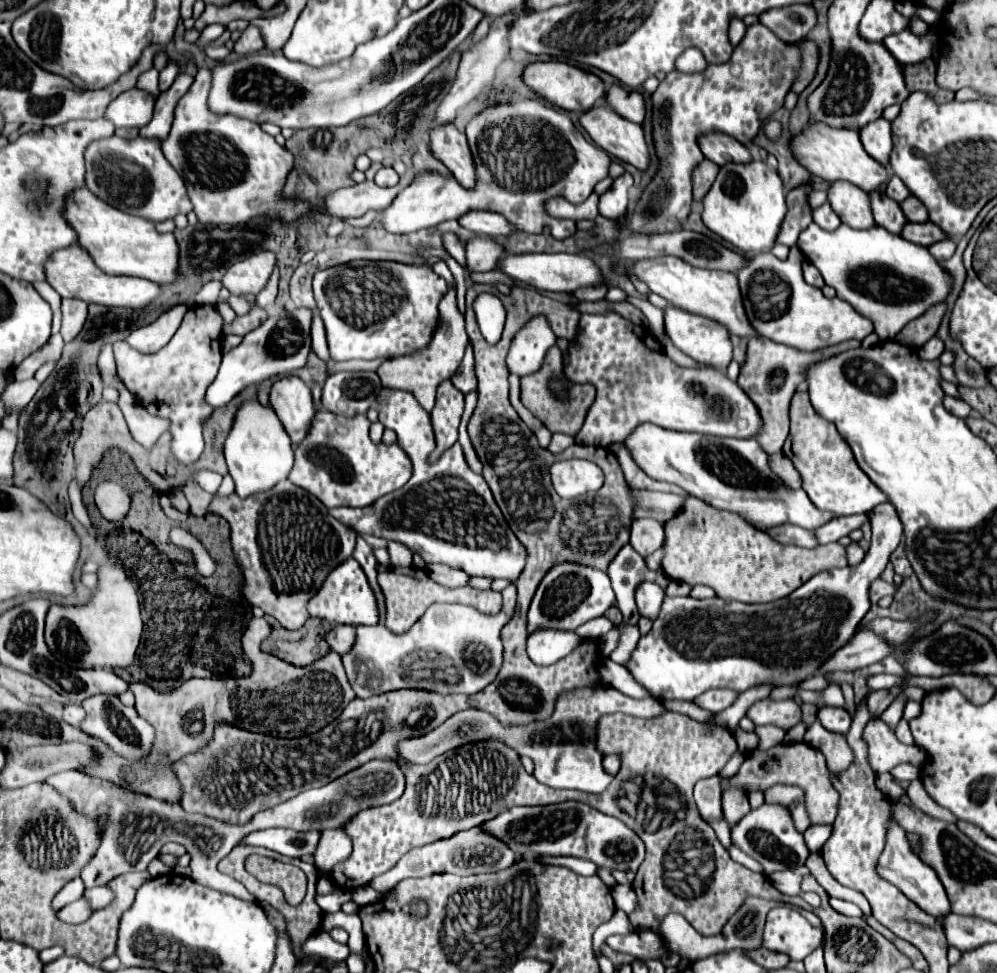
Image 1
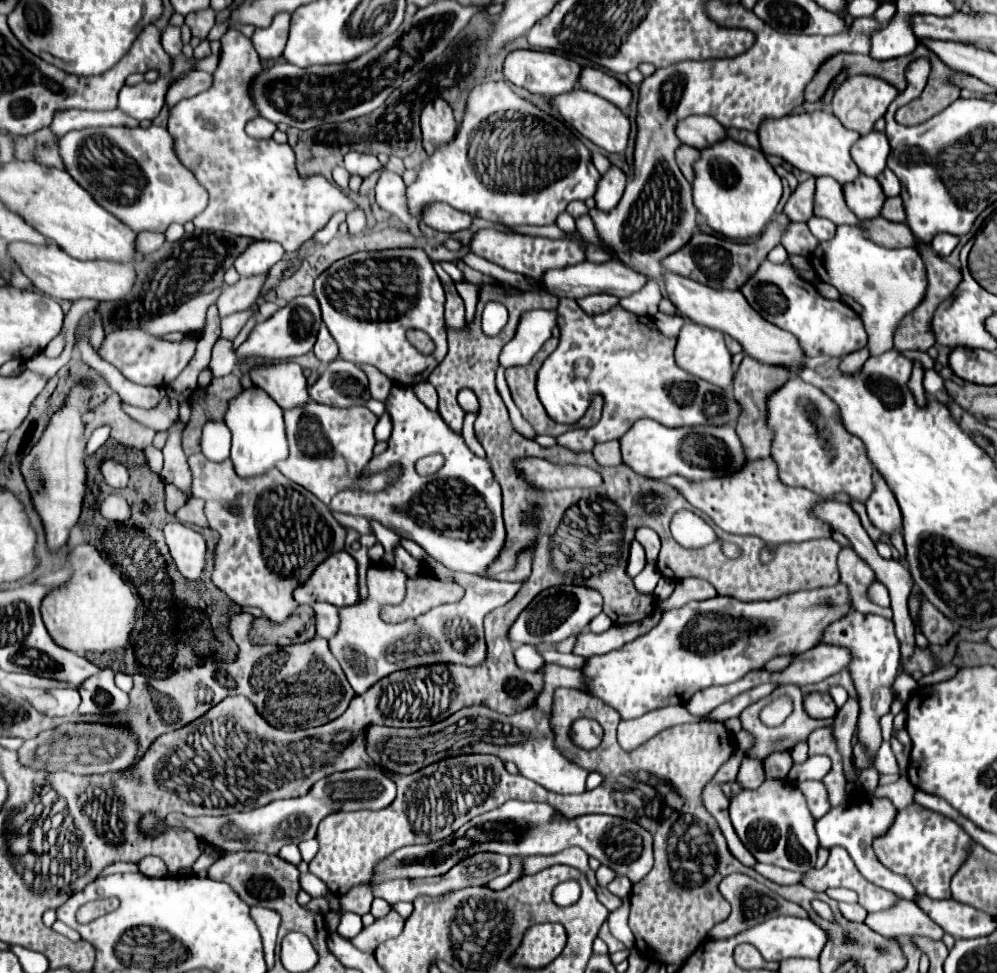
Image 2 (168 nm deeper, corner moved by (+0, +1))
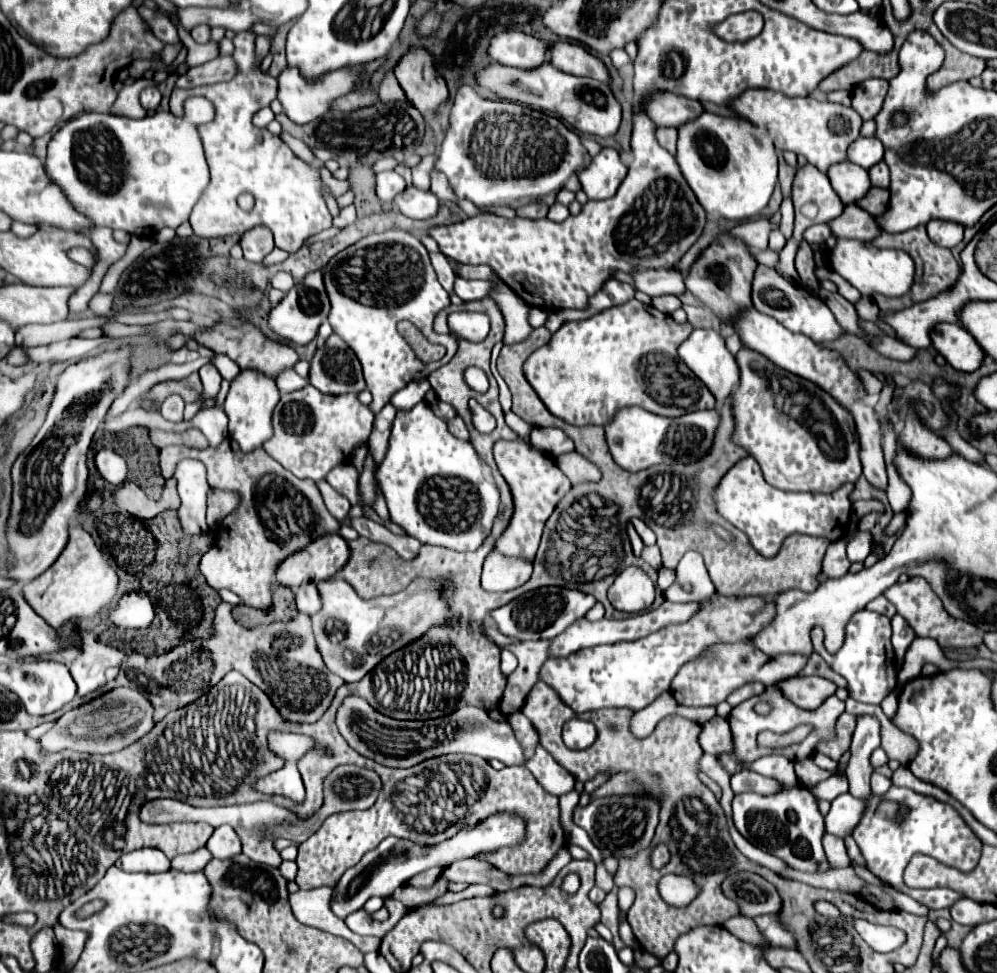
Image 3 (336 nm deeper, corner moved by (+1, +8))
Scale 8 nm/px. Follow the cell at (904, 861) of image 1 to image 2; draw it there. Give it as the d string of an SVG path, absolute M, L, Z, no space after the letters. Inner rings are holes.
M866 797L862 803L860 799L850 803L842 803L838 807L832 807L822 819L816 821L816 833L818 833L818 839L820 839L820 847L826 847L826 849L832 849L832 847L844 847L854 865L858 867L858 871L874 885L878 887L884 887L892 893L896 893L898 897L904 897L908 901L912 901L916 897L916 891L914 887L910 885L910 881L906 877L900 877L892 871L888 871L884 865L880 865L880 861L876 859L874 851L872 851L872 839L876 835L882 835L888 831L888 827L892 825L896 817L896 807L892 805L892 801L888 801L888 797L880 799L880 797Z

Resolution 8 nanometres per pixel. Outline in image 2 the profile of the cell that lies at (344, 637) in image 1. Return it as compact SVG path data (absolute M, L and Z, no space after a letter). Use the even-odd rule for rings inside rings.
M316 603L312 605L316 613L316 635L328 639L338 629L338 609L328 603Z

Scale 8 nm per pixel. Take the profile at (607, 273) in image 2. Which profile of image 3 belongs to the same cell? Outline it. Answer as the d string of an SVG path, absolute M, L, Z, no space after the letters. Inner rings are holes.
M631 270L633 286L639 292L645 292L649 296L661 296L661 294L675 294L679 296L683 286L683 276L675 270Z

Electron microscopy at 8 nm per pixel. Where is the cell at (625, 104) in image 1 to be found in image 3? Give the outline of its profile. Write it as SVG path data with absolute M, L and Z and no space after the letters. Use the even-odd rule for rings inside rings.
M557 42L551 46L551 64L559 68L561 72L573 74L573 76L585 76L599 82L611 82L611 76L605 68L605 64L589 54L583 46L569 44L569 42Z

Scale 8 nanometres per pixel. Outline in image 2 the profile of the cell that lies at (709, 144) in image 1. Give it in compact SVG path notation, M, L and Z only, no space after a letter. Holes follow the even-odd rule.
M692 115L692 117L686 117L684 121L680 121L676 125L676 135L680 137L682 143L692 145L696 149L704 149L706 145L712 145L712 143L724 139L726 131L712 117Z

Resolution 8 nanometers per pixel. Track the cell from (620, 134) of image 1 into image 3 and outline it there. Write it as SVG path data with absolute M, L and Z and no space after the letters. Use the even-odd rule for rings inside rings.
M493 62L489 68L477 74L477 82L481 88L493 90L501 100L525 104L525 106L531 106L533 110L543 110L545 114L559 116L565 122L569 122L573 128L585 134L609 138L609 136L615 136L621 124L621 104L617 102L617 98L613 96L607 84L591 78L565 74L551 64L541 66L539 70L515 70Z

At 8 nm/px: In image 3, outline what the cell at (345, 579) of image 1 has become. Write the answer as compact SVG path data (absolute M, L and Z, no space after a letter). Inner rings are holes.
M329 534L327 538L319 538L319 542L313 542L311 546L307 546L307 550L299 550L299 554L295 554L287 562L283 562L283 566L279 566L279 570L277 570L277 582L283 586L289 586L289 588L297 588L303 582L319 584L319 582L333 578L337 572L341 572L347 562L349 562L347 542L339 534Z

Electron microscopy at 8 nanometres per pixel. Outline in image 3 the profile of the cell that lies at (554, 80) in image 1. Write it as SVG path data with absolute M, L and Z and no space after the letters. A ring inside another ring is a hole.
M511 30L491 40L489 56L491 60L503 66L513 66L519 70L535 70L551 62L549 48L551 46L539 38Z

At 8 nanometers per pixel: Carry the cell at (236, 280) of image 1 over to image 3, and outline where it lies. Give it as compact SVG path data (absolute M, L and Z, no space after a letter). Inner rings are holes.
M267 228L249 230L241 236L239 244L243 248L243 258L249 262L261 262L275 248L273 234Z

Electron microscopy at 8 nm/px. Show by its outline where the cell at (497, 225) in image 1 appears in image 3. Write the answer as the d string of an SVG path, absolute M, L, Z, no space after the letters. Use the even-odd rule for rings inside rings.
M407 186L403 194L399 194L395 198L397 208L409 216L409 218L417 218L417 220L427 220L437 216L439 210L439 200L431 190L419 190L415 186Z

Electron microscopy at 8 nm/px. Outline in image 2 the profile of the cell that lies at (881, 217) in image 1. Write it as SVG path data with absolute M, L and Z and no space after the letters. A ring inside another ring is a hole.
M860 175L856 177L856 181L842 185L842 189L848 209L852 209L852 213L856 213L858 219L872 219L880 215L886 195L882 193L882 187L876 179Z

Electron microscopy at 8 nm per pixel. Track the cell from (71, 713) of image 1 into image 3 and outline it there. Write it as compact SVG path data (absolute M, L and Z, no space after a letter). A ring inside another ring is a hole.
M53 660L25 662L25 664L19 664L19 666L13 666L11 678L13 680L11 680L9 688L21 698L27 712L37 714L37 716L61 710L65 704L69 704L75 698L75 692L77 692L77 686L75 686L75 682L69 674L69 668L59 664L59 662L53 662Z

